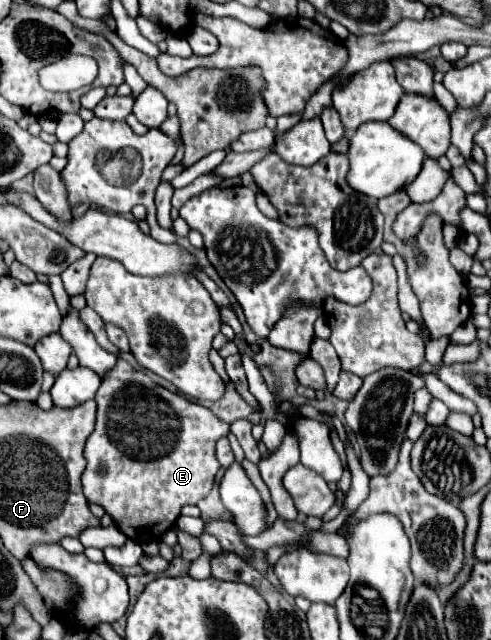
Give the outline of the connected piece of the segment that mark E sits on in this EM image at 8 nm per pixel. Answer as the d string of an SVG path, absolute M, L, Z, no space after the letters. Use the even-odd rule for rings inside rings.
M121 358L105 372L95 394L95 402L97 422L85 444L87 468L81 476L85 498L101 504L127 538L135 542L159 540L159 536L175 524L179 510L185 504L197 504L209 494L215 472L219 470L215 444L219 438L229 434L229 426L205 406L191 402L181 394L169 392L159 384L153 388L153 380L149 376L133 370L131 364Z

